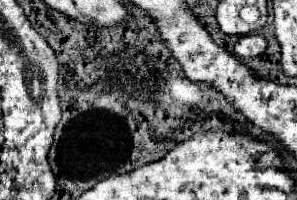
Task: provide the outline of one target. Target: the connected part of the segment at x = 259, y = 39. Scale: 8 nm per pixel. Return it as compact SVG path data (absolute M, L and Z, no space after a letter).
M250 34L250 36L240 36L234 44L234 54L238 58L254 58L264 54L268 48L268 42L264 36L258 34Z

